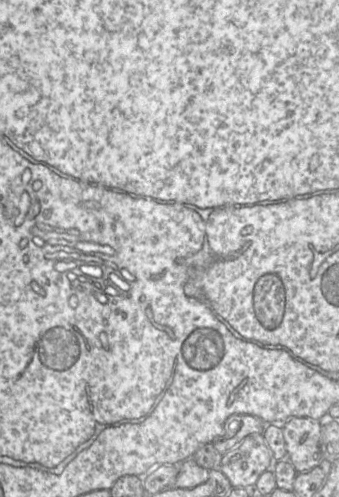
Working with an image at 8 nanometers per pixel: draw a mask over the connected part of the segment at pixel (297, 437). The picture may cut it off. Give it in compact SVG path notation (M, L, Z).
M290 418L283 423L287 460L297 473L307 472L323 461L320 451L321 425L310 418Z

